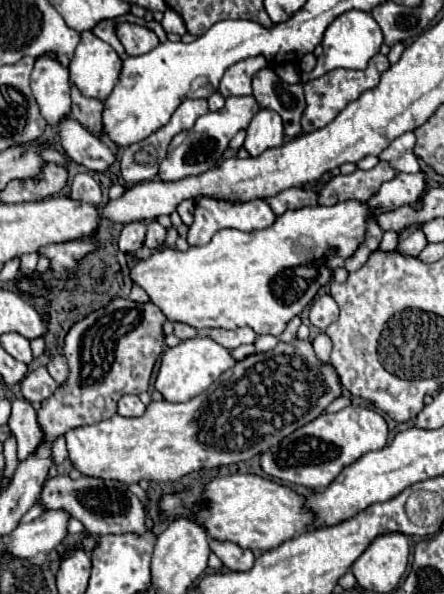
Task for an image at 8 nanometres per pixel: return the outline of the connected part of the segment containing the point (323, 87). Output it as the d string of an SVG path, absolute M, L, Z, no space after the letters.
M378 53L378 55L372 57L372 61L368 63L368 67L364 71L334 69L334 71L328 71L326 75L322 75L318 79L312 79L312 81L304 83L306 109L304 109L304 115L302 115L302 131L310 133L310 131L316 131L316 129L328 125L346 107L346 103L350 103L350 99L358 99L358 95L362 95L362 91L368 91L370 87L376 87L382 71L386 71L388 67L390 67L388 59L382 53Z

